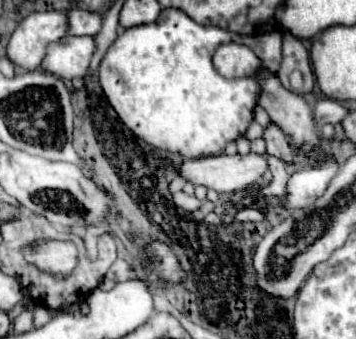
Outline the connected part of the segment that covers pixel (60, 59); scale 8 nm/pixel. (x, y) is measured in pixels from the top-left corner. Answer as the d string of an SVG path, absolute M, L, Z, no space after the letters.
M65 36L59 42L47 46L47 54L41 68L49 74L59 74L63 80L85 76L89 60L95 52L95 40L91 36Z

